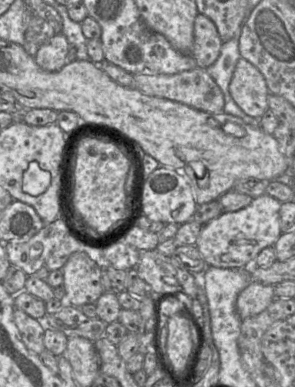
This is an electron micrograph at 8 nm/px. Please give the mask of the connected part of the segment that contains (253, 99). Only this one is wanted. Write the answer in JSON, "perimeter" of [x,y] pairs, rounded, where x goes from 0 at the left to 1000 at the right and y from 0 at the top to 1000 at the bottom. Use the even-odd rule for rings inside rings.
{"perimeter":[[[820,147],[800,165],[776,217],[776,238],[814,282],[851,302],[885,307],[912,284],[912,233],[895,196]]]}

